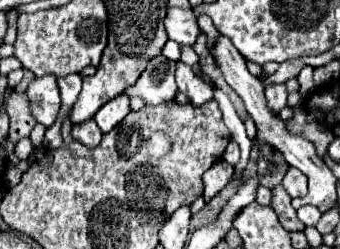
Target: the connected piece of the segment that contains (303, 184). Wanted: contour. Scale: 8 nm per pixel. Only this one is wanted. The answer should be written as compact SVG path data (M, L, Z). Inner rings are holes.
M290 167L284 175L284 189L288 191L290 197L304 197L306 189L308 189L308 181L306 175L294 167Z

